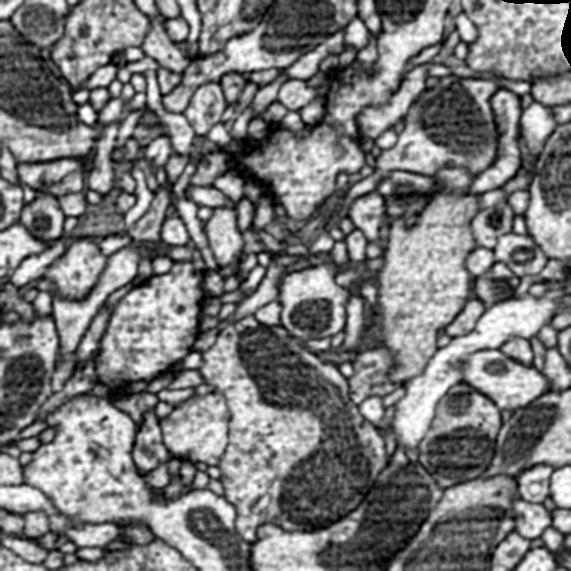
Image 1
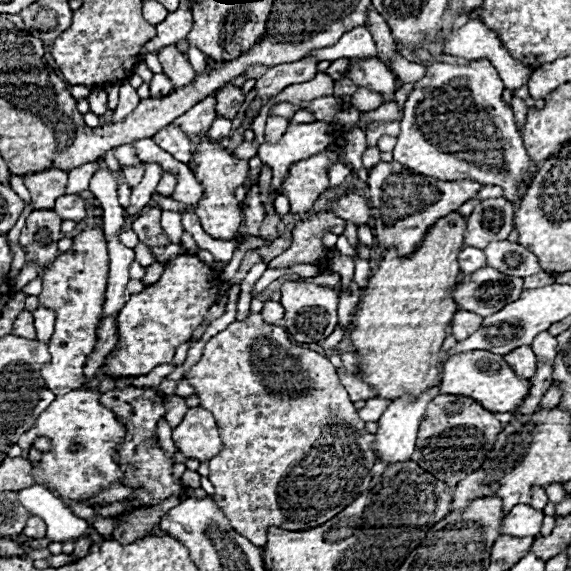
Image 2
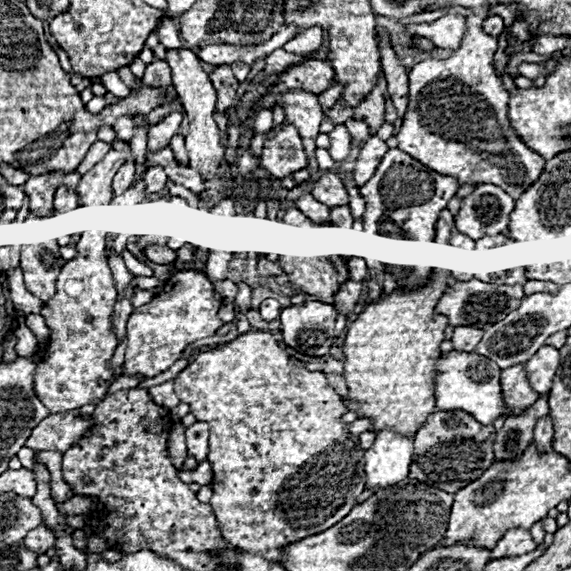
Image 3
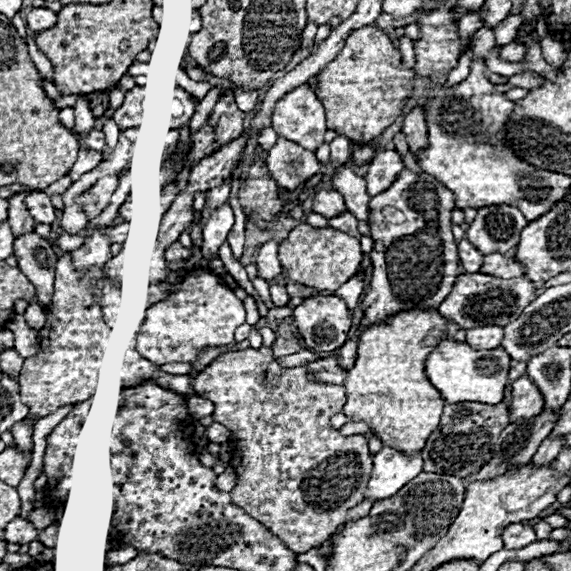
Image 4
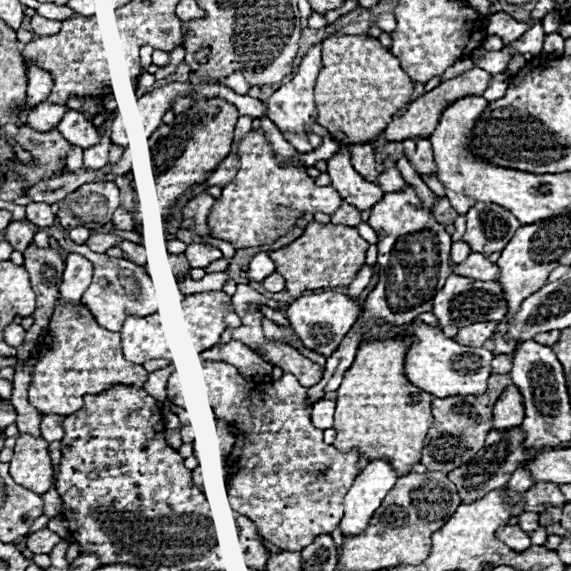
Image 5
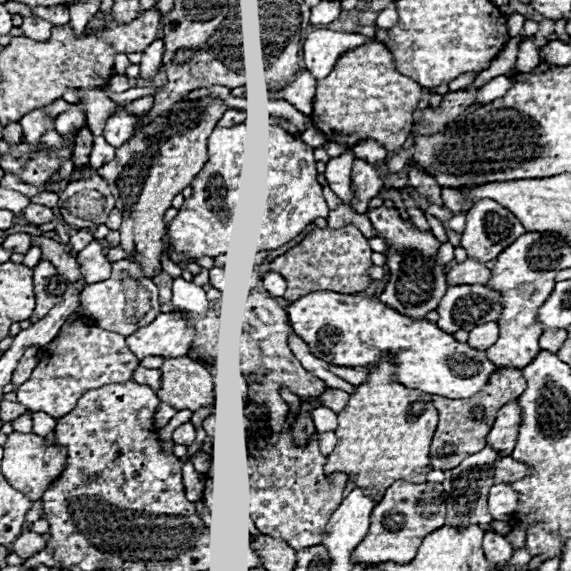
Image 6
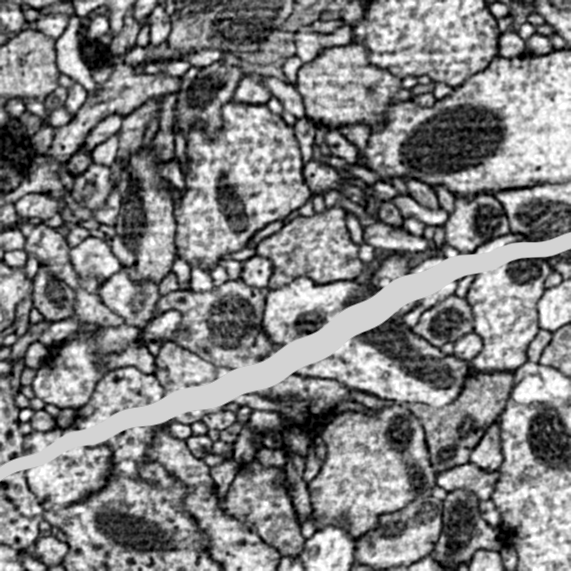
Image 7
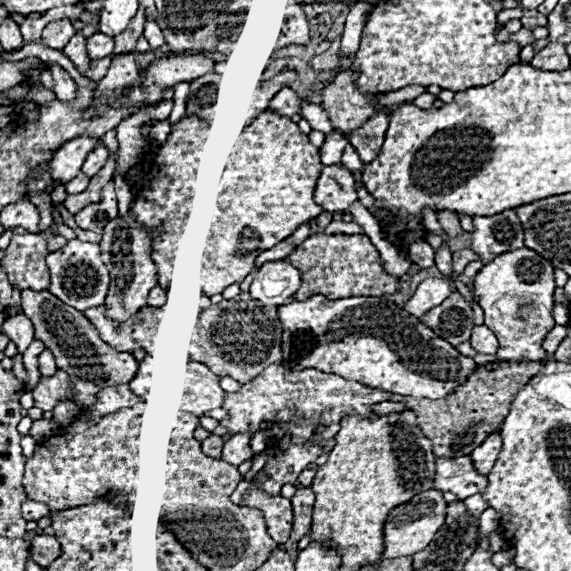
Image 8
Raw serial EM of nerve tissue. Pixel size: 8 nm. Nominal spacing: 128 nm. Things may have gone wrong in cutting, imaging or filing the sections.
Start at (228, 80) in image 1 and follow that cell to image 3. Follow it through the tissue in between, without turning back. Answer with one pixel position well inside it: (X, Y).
(225, 85)

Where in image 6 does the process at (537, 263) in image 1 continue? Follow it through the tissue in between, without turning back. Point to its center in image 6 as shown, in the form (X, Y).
(471, 272)

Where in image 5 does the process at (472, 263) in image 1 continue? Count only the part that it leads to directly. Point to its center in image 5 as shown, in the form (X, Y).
(460, 252)

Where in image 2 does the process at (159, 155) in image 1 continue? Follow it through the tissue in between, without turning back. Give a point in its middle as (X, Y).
(141, 195)

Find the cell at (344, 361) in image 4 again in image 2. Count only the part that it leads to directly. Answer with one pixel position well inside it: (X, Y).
(405, 205)

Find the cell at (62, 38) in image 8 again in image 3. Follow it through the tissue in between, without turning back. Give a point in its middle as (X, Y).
(46, 3)

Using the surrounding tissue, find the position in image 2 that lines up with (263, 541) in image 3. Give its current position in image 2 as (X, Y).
(263, 530)

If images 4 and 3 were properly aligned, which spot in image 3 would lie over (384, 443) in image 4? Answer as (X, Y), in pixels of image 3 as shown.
(369, 450)

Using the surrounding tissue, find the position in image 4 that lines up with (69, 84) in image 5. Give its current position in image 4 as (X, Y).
(63, 80)

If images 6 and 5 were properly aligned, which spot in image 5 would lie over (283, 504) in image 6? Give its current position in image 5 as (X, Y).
(279, 501)

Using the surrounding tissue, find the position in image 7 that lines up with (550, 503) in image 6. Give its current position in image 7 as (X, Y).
(550, 513)

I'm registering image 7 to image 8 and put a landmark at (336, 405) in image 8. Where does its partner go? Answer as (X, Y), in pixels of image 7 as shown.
(331, 413)

